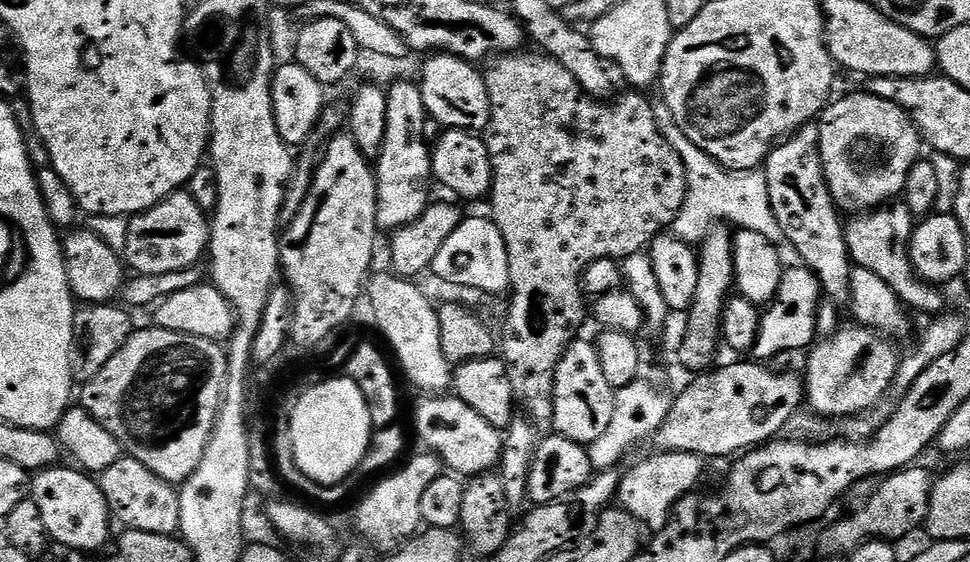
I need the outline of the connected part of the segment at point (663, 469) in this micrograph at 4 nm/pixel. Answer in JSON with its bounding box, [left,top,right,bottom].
[618,450,705,530]

